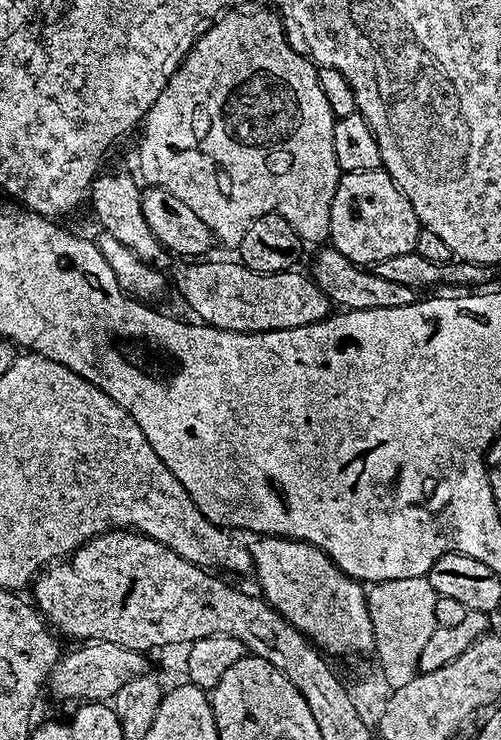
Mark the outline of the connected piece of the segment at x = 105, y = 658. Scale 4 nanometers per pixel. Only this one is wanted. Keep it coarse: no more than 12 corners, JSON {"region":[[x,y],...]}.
{"region":[[93,640],[61,655],[46,688],[108,702],[145,671],[145,653]]}

